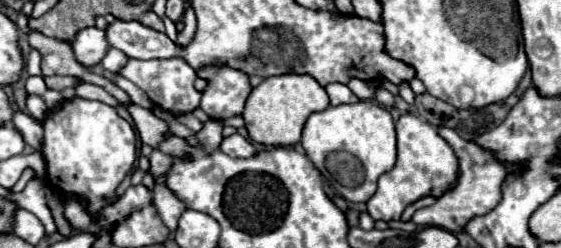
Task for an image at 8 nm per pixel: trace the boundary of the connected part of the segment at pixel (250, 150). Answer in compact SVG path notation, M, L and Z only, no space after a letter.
M233 134L229 138L223 138L219 150L225 150L225 154L229 154L229 156L243 156L243 158L257 156L257 148L241 134Z

